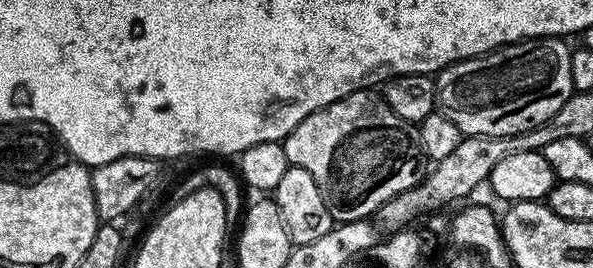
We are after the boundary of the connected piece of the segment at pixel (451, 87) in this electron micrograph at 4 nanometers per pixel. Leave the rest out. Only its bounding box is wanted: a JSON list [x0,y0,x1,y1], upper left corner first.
[434,37,575,137]

